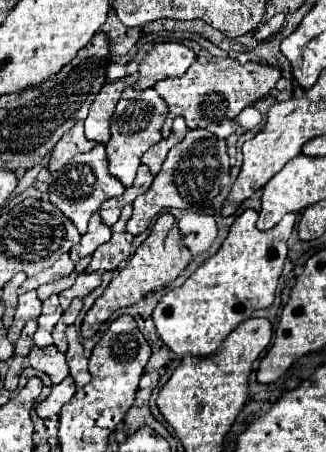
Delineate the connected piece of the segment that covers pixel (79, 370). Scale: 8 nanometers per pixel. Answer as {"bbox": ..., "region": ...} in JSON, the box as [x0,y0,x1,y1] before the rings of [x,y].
{"bbox":[65,326,91,388],"region":[[[67,326],[67,342],[69,342],[69,350],[65,356],[67,356],[67,364],[71,368],[71,376],[77,384],[77,388],[83,388],[91,380],[91,376],[87,370],[87,356],[83,352],[75,326]]]}

